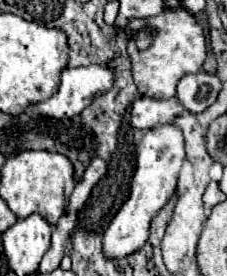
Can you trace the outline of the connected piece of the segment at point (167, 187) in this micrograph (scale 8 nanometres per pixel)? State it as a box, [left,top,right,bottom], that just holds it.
[102,124,186,258]

